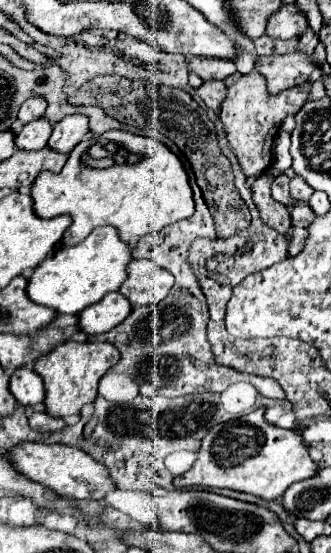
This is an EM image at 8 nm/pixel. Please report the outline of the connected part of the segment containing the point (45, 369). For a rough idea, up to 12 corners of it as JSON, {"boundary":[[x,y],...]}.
{"boundary":[[64,342],[34,362],[46,410],[80,414],[120,360],[110,342]]}

